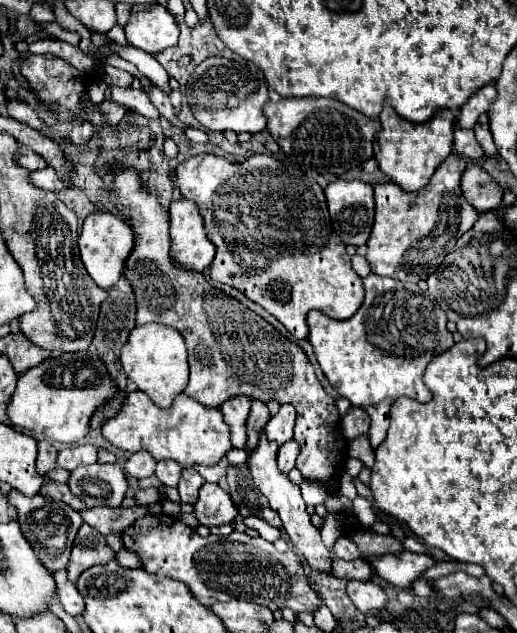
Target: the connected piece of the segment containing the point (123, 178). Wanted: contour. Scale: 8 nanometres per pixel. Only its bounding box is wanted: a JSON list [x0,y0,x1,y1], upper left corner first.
[110,167,346,485]

